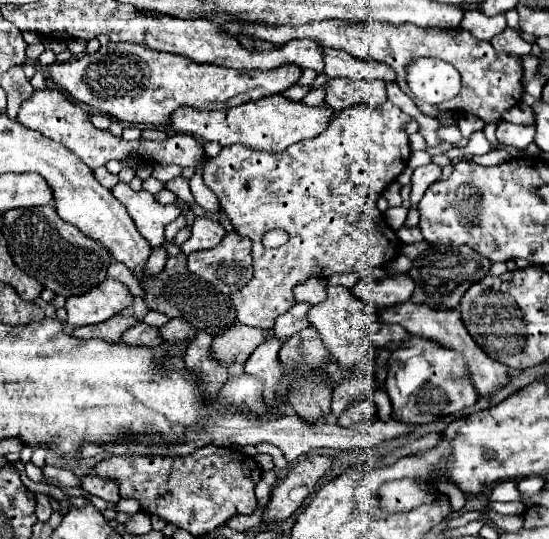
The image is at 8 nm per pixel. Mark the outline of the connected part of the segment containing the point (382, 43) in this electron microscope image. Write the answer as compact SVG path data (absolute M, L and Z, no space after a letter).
M240 20L222 24L230 34L246 34L246 36L256 36L262 40L268 40L272 44L284 44L294 38L316 38L324 48L338 48L348 54L354 54L354 58L362 60L378 60L394 70L398 70L398 76L406 78L406 66L412 64L416 58L422 56L432 56L440 58L444 62L450 62L462 76L462 90L458 96L452 100L430 106L426 102L416 102L418 108L428 114L436 116L438 112L452 110L452 112L470 112L484 122L494 122L498 124L502 120L502 114L512 108L514 102L520 102L522 98L522 58L516 54L504 54L496 52L490 42L482 42L474 38L468 30L458 28L458 30L422 30L420 26L386 26L386 22L374 22L366 26L348 26L350 22L312 22L306 26L260 26L260 24L244 24Z

